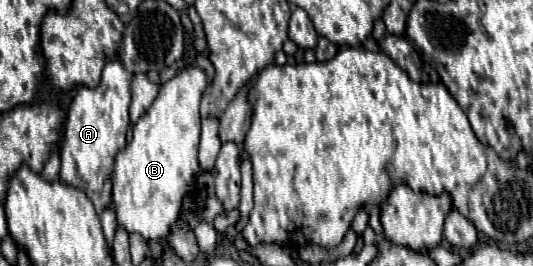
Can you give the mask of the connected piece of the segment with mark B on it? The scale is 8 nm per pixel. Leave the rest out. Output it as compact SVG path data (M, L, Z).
M199 68L183 70L165 82L151 108L135 124L129 144L115 156L109 208L115 212L117 228L125 228L129 234L141 234L149 242L167 236L177 222L183 196L189 194L199 174L199 102L205 86L207 76Z

